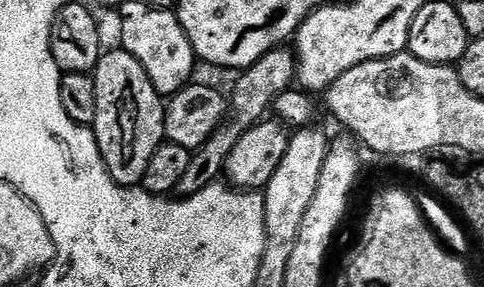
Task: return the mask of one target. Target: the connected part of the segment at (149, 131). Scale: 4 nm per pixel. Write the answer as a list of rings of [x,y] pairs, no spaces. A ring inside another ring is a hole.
[[[123,48],[102,53],[95,71],[95,110],[97,106],[97,146],[109,169],[109,175],[119,186],[136,187],[144,183],[151,160],[166,141],[165,111],[162,95],[151,84],[143,64]]]

